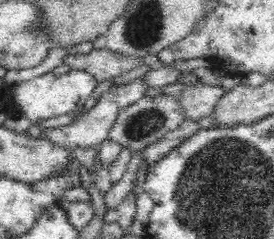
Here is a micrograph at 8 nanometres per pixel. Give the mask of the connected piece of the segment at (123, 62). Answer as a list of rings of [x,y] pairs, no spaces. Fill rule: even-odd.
[[[106,47],[84,55],[66,54],[61,65],[68,65],[72,71],[87,71],[96,81],[102,83],[138,67],[141,63],[140,60],[121,56]]]

